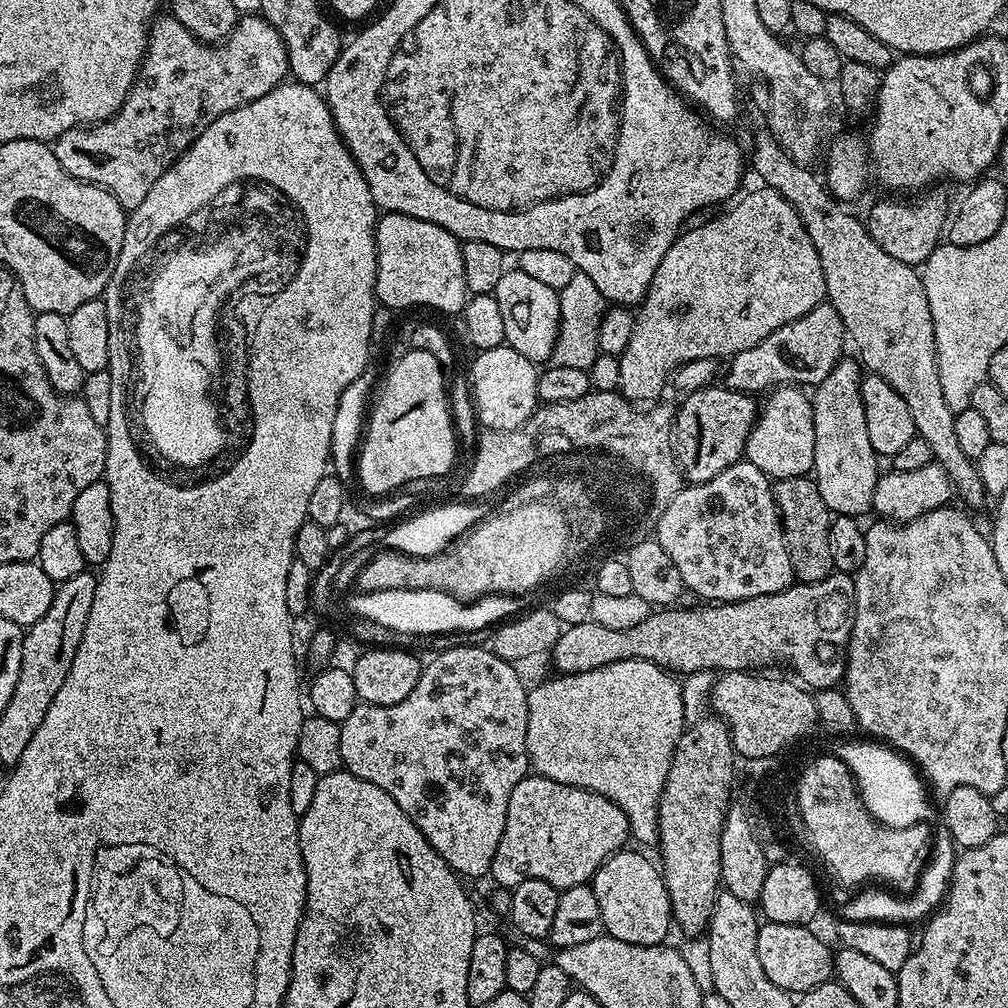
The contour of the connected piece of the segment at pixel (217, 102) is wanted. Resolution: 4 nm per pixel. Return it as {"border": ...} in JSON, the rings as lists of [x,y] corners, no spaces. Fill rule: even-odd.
{"border":[[[162,14],[159,15],[149,27],[148,47],[145,48],[144,60],[140,63],[140,73],[136,76],[136,81],[132,84],[132,88],[128,92],[128,97],[122,102],[120,110],[115,112],[109,120],[101,120],[98,124],[89,124],[87,126],[66,130],[66,134],[62,134],[51,145],[51,149],[53,154],[58,158],[58,162],[62,162],[62,170],[66,170],[66,174],[70,174],[74,178],[78,178],[87,184],[97,184],[99,188],[105,188],[110,194],[114,194],[114,198],[118,198],[118,202],[125,210],[131,210],[142,206],[142,198],[146,198],[146,194],[150,194],[150,190],[154,187],[154,182],[158,182],[158,178],[162,178],[162,174],[166,174],[168,167],[172,165],[217,118],[230,110],[241,108],[243,104],[249,104],[258,98],[262,98],[262,94],[270,94],[270,90],[274,90],[280,84],[285,83],[288,75],[288,55],[286,54],[286,46],[284,45],[282,34],[278,34],[278,30],[274,30],[274,26],[270,26],[270,22],[259,14],[241,15],[239,19],[237,19],[232,33],[215,46],[199,40],[197,36],[192,36],[190,30],[186,30],[186,26],[182,26],[182,22],[178,22],[175,16],[171,14],[165,14],[165,16],[163,16]]]}

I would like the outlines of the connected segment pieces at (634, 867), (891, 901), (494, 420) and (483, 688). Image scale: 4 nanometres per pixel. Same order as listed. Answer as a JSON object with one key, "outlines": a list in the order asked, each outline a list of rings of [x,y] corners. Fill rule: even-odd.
{"outlines":[[[[621,850],[592,875],[590,885],[598,900],[604,932],[623,942],[638,946],[663,944],[669,938],[668,927],[673,927],[672,907],[664,877],[657,865],[640,852]]],[[[940,826],[934,832],[934,847],[930,859],[920,873],[920,881],[911,894],[897,894],[884,886],[868,886],[860,892],[844,908],[843,915],[849,920],[871,920],[874,924],[903,924],[915,925],[915,920],[923,921],[940,907],[944,893],[947,892],[952,878],[952,867],[956,861],[958,849],[952,840],[950,830]]],[[[505,343],[485,352],[477,351],[475,355],[476,361],[472,364],[472,400],[476,403],[476,416],[480,419],[481,424],[479,427],[484,430],[505,432],[525,424],[538,407],[536,395],[537,365],[533,361],[522,358],[522,354],[518,354],[518,350],[508,347]]],[[[488,646],[448,648],[421,667],[414,690],[402,702],[390,706],[357,703],[350,718],[339,725],[343,771],[386,790],[461,878],[491,873],[494,850],[498,850],[506,826],[510,794],[530,772],[526,746],[529,689],[524,688],[516,668],[513,661],[498,658]]]]}

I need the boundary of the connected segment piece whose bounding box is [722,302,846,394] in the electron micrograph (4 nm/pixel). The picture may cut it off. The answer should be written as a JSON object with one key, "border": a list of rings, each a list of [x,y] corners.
{"border":[[[827,302],[819,304],[814,310],[802,314],[802,318],[794,318],[794,322],[786,322],[786,326],[774,330],[774,334],[762,338],[760,344],[731,357],[722,384],[749,394],[767,393],[785,386],[818,385],[845,355],[844,340],[846,344],[844,323],[838,318],[838,310]]]}

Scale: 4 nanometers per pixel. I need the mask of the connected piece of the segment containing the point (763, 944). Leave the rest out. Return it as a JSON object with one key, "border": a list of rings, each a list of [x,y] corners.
{"border":[[[771,922],[760,924],[758,959],[762,962],[762,970],[766,970],[766,978],[770,978],[774,986],[799,994],[833,979],[833,949],[828,949],[827,942],[819,940],[811,932],[812,930],[811,927],[802,924],[773,924]]]}

